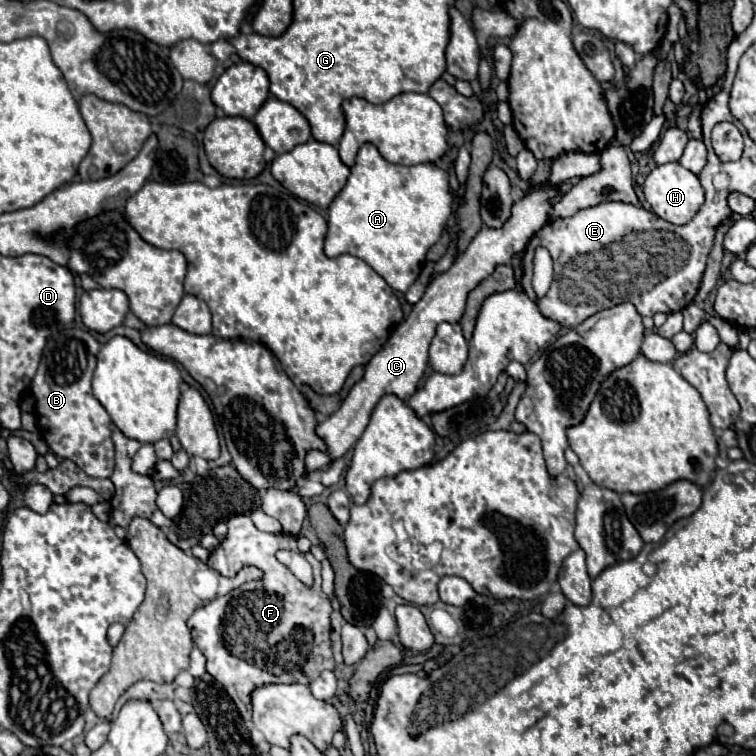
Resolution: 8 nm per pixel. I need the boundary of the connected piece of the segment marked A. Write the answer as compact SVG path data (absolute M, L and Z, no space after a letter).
M364 144L356 156L356 164L352 166L352 174L344 190L334 198L334 202L328 208L328 234L324 252L330 258L336 258L340 254L358 256L368 266L372 266L372 270L378 272L394 290L406 292L408 286L414 284L414 280L418 278L428 248L440 240L450 216L452 192L446 170L438 168L436 164L392 164L380 156L376 146Z

